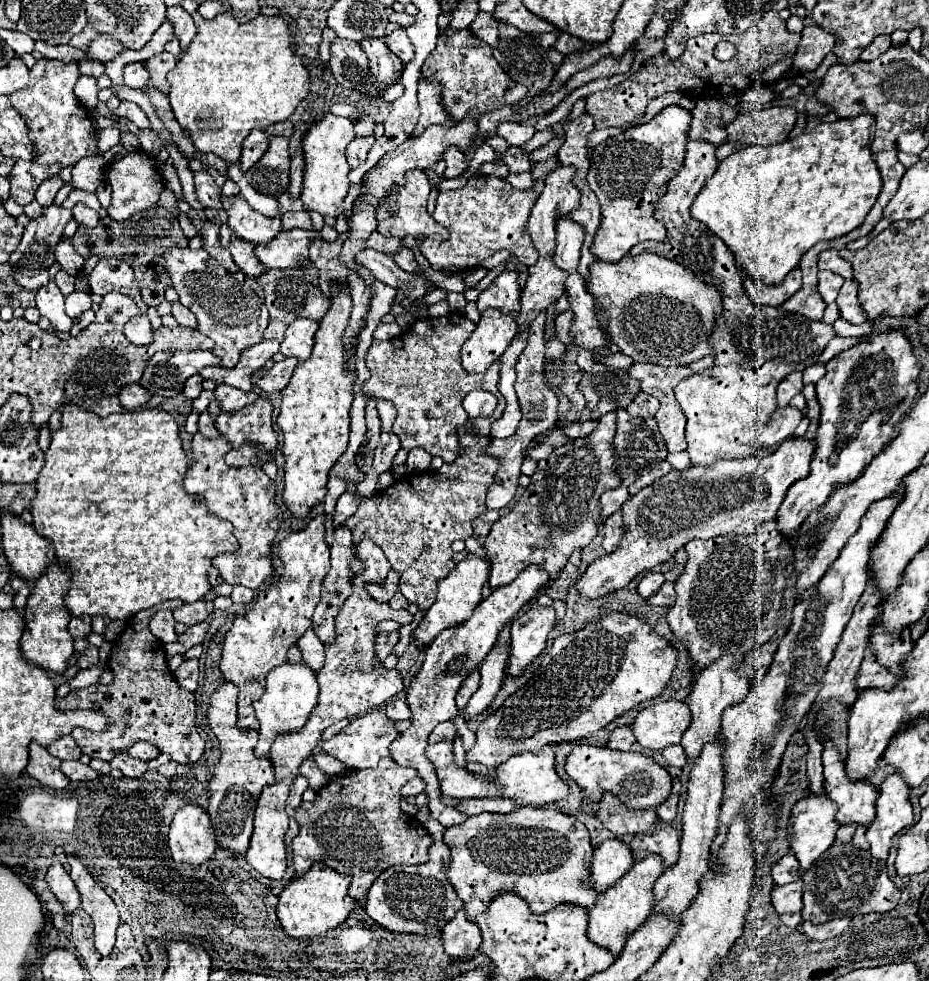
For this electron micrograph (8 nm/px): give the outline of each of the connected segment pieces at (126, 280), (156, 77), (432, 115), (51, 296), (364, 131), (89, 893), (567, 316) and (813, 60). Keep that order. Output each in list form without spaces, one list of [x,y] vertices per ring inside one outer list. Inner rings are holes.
[[[115,257],[99,259],[93,273],[89,275],[89,287],[97,295],[105,295],[109,291],[119,291],[123,295],[129,295],[143,311],[143,299],[139,295],[139,285],[135,281],[131,265]]]
[[[163,51],[161,55],[153,55],[151,59],[143,61],[143,65],[147,67],[147,71],[151,73],[151,85],[155,85],[157,89],[163,89],[163,93],[167,93],[169,85],[167,85],[167,73],[177,65],[177,59],[171,57],[171,53]]]
[[[419,77],[419,109],[421,117],[413,133],[419,137],[429,125],[457,125],[443,105],[443,85],[429,77]]]
[[[53,279],[35,293],[35,303],[41,315],[45,315],[57,331],[69,331],[73,327],[73,319],[63,309],[63,293]]]
[[[365,115],[355,123],[355,135],[357,137],[371,137],[373,129],[375,129],[375,121],[371,115]]]
[[[79,861],[71,865],[71,879],[81,893],[81,907],[89,913],[95,925],[95,949],[101,955],[109,955],[115,945],[115,931],[119,927],[119,909],[107,891],[91,877],[87,867]]]
[[[571,309],[565,311],[565,313],[561,313],[557,317],[555,325],[557,325],[557,339],[569,347],[575,341],[575,337],[571,335],[571,325],[573,325],[573,313],[571,313]]]
[[[807,25],[803,27],[803,39],[795,53],[793,67],[799,73],[815,71],[821,65],[821,61],[825,59],[825,55],[833,51],[833,47],[835,47],[835,35],[827,33],[819,25]]]

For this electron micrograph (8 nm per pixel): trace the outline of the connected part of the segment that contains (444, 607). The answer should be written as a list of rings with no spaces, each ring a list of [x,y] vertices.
[[[467,553],[467,557],[463,561],[459,561],[455,565],[455,569],[437,583],[437,599],[425,613],[419,627],[413,631],[415,643],[419,647],[429,645],[447,625],[455,625],[455,623],[471,617],[471,609],[475,609],[475,605],[479,605],[479,601],[481,601],[481,589],[489,583],[489,567],[491,567],[489,557],[483,559],[475,553]]]

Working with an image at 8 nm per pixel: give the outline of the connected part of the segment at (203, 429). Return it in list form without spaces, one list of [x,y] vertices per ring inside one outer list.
[[[203,411],[203,413],[199,415],[199,433],[205,435],[205,437],[209,437],[209,439],[219,437],[219,433],[217,433],[217,429],[215,429],[215,425],[213,425],[213,419],[209,417],[207,411]]]

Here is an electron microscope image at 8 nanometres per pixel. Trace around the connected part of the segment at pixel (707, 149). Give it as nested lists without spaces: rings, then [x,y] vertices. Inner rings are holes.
[[[705,141],[687,143],[683,169],[669,181],[665,197],[655,205],[655,219],[667,227],[669,241],[639,243],[629,251],[629,255],[649,251],[675,259],[695,275],[705,277],[705,281],[723,287],[723,313],[711,335],[715,363],[675,387],[675,397],[687,417],[687,453],[693,465],[707,467],[717,459],[745,459],[755,455],[755,439],[777,411],[775,387],[779,381],[791,371],[803,371],[815,365],[829,339],[835,337],[833,327],[821,321],[811,321],[779,307],[755,307],[743,289],[743,279],[729,247],[709,227],[691,217],[691,203],[717,169],[715,149],[715,145]]]

